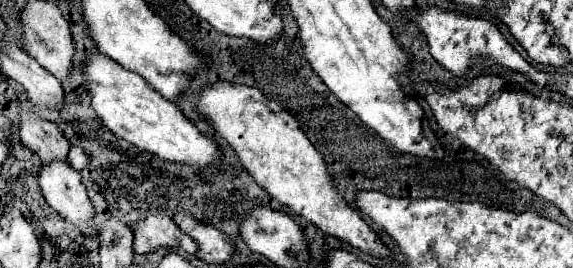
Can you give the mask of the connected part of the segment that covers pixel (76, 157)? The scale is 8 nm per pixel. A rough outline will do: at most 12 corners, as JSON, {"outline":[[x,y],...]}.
{"outline":[[71,146],[69,165],[83,171],[89,163],[85,151]]}

